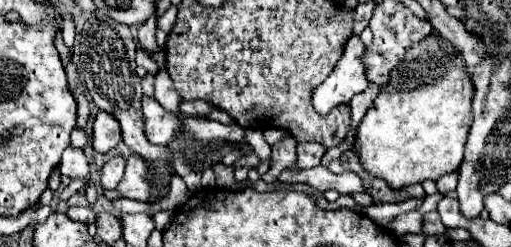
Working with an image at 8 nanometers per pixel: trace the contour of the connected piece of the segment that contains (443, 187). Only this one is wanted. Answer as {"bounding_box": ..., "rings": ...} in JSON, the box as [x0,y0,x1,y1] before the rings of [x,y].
{"bounding_box":[436,172,458,194],"rings":[[[452,172],[452,174],[448,174],[448,176],[440,176],[440,180],[436,180],[438,192],[440,192],[440,194],[446,194],[446,192],[454,190],[454,188],[456,188],[456,182],[458,182],[456,172]]]}

